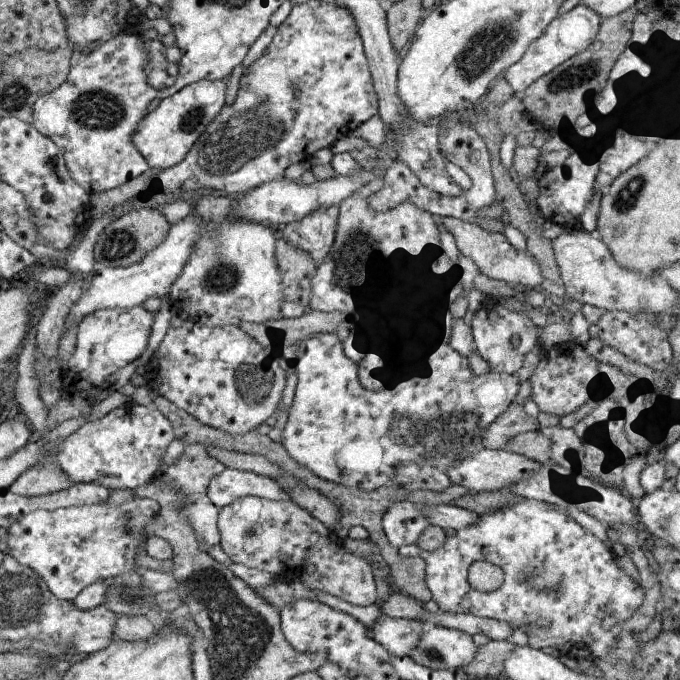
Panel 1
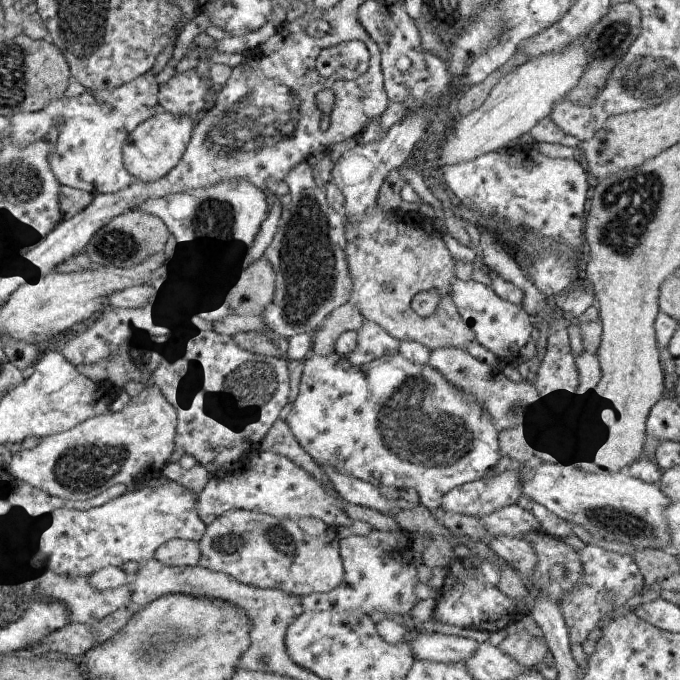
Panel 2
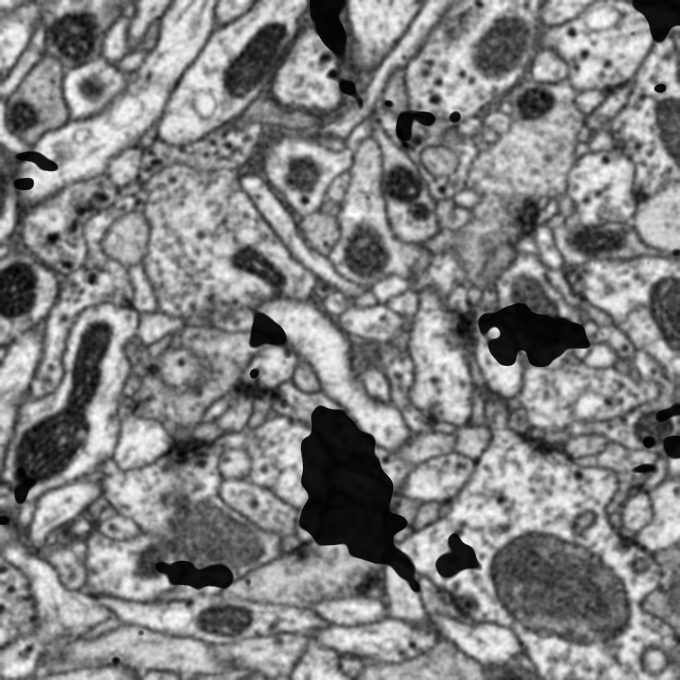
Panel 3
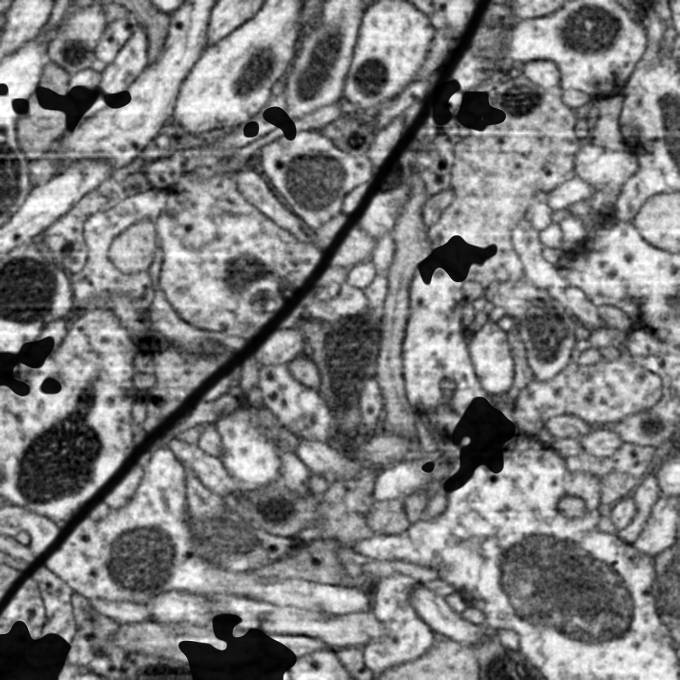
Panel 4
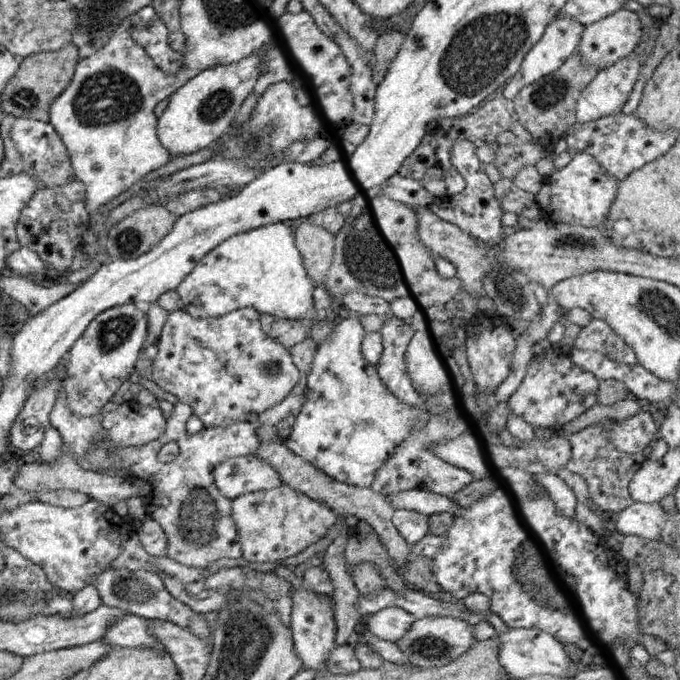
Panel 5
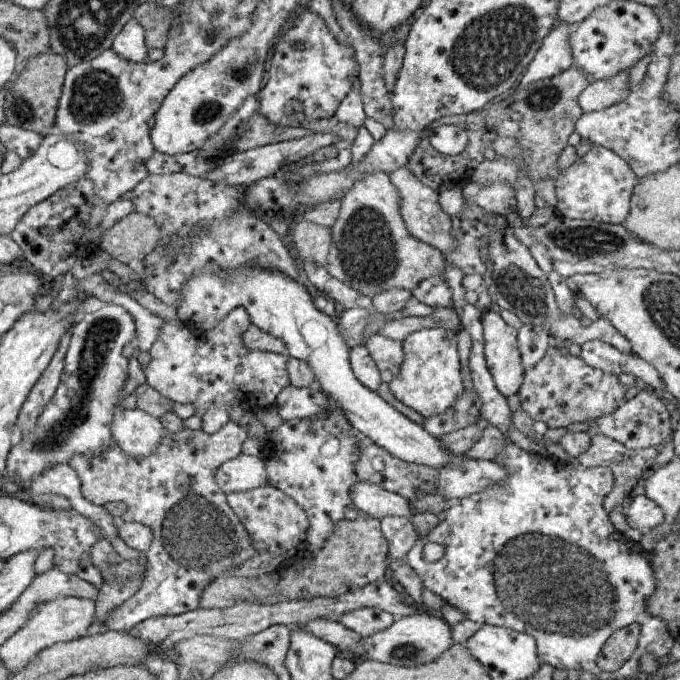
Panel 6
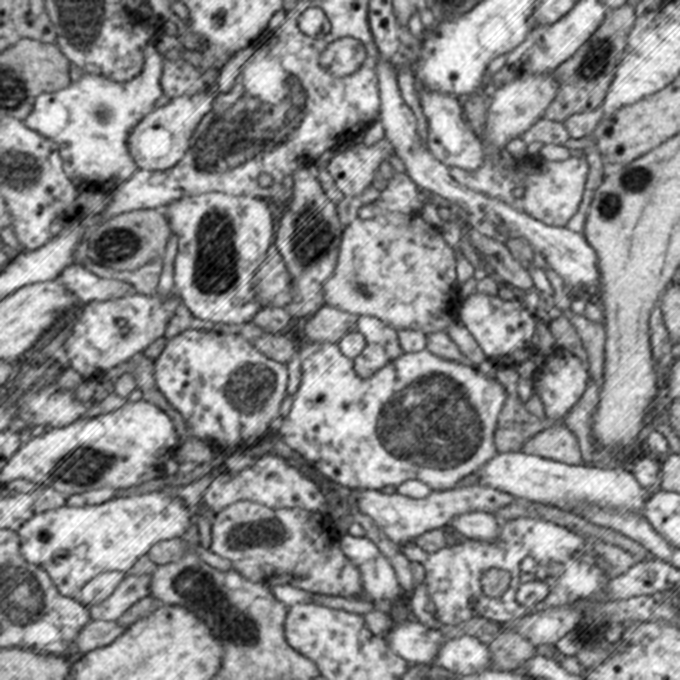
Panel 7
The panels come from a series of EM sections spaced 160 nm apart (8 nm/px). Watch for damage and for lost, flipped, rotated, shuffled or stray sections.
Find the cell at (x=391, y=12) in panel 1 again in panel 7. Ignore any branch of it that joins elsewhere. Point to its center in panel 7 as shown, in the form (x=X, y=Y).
(x=406, y=1)

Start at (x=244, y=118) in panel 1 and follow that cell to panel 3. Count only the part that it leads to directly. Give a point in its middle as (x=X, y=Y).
(x=310, y=78)

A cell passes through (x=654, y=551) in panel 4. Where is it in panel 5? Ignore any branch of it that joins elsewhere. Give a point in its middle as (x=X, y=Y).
(x=657, y=479)

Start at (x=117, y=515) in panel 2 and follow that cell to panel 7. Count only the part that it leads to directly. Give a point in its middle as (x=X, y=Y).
(x=72, y=544)

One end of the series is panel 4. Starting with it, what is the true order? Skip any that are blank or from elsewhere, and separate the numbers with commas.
4, 3, 6, 5, 1, 7, 2

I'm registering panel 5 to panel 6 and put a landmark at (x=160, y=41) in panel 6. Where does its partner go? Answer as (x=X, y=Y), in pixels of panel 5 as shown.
(x=175, y=32)

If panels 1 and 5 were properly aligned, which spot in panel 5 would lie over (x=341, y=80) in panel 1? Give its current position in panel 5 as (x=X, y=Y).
(x=325, y=90)

